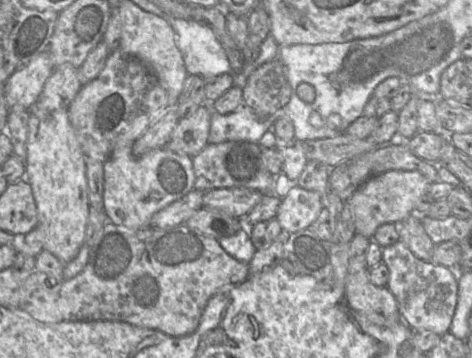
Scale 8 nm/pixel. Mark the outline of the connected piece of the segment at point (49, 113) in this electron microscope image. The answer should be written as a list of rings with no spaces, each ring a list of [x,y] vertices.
[[[37,105],[30,108],[25,179],[31,185],[36,203],[37,227],[41,232],[43,249],[52,253],[64,264],[68,264],[77,256],[85,242],[90,205],[86,177],[86,157],[69,121],[67,109],[47,110],[39,108]]]

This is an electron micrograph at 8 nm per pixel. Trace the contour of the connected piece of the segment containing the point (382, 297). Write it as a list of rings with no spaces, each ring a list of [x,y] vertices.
[[[368,268],[349,274],[345,295],[348,306],[374,324],[392,326],[402,320],[395,296],[387,286],[378,287],[370,281]]]

